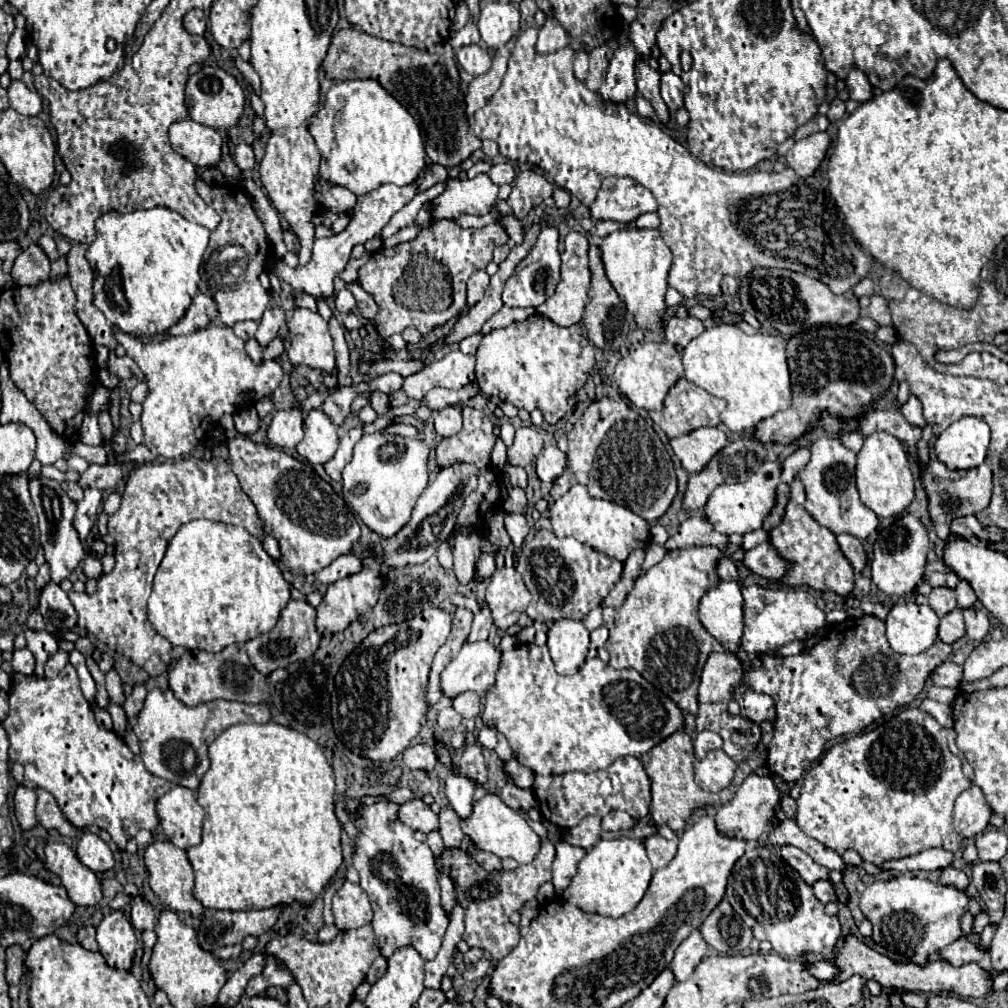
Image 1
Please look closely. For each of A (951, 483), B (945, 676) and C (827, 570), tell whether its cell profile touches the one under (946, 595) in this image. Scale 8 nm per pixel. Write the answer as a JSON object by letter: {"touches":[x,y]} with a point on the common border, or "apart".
{"A":"apart","B":"apart","C":"apart"}

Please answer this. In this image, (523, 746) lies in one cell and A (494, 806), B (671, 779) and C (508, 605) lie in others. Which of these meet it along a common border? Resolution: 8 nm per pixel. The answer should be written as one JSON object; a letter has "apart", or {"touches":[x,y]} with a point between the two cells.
{"A":"apart","B":{"touches":[660,741]},"C":"apart"}

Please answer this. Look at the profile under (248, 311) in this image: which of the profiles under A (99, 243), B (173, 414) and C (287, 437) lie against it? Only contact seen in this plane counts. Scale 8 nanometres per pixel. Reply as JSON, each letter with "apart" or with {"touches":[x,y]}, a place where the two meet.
{"A":{"touches":[198,282]},"B":{"touches":[225,325]},"C":"apart"}

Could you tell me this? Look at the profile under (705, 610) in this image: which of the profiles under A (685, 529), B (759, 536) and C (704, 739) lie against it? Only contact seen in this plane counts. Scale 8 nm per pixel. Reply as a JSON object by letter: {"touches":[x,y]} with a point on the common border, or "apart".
{"A":"apart","B":"apart","C":"apart"}

